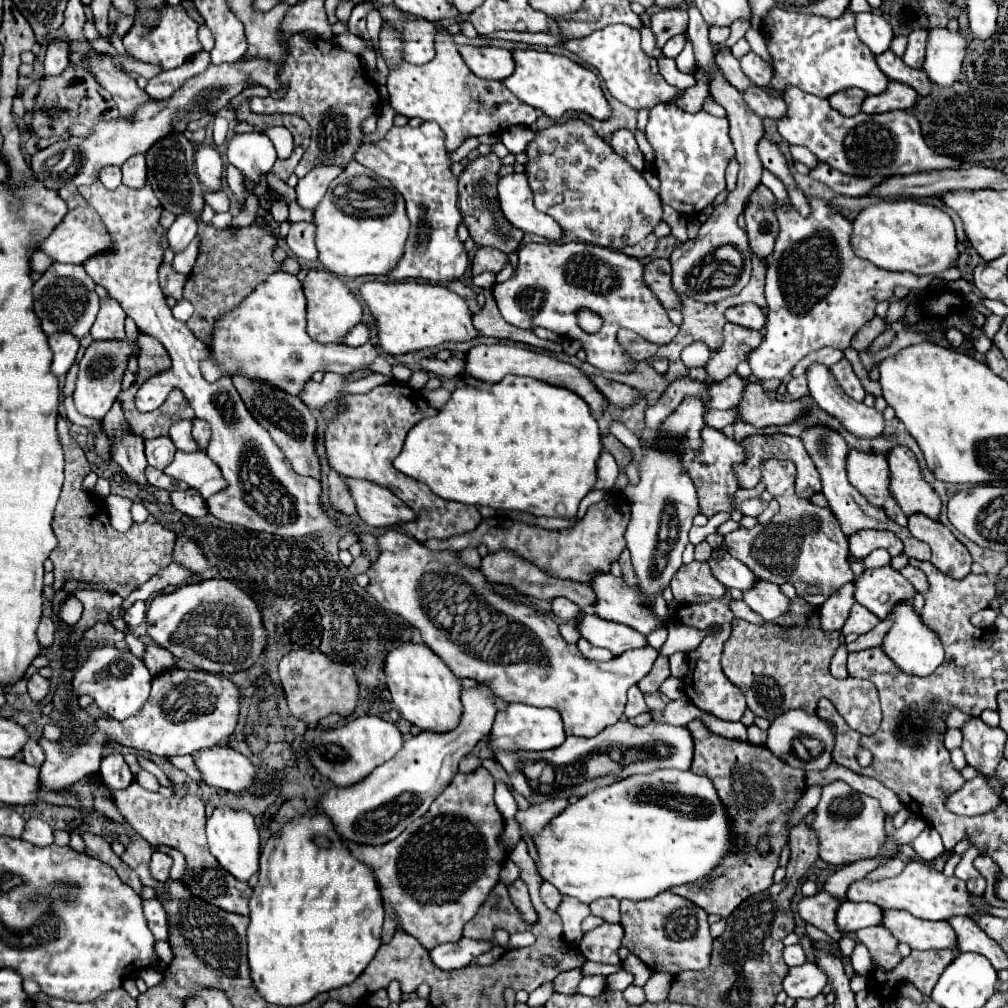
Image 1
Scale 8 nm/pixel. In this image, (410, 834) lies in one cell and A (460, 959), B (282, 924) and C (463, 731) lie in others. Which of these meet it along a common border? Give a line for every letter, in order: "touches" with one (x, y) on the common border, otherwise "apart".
A: touches (445, 942)
B: touches (376, 888)
C: touches (410, 823)

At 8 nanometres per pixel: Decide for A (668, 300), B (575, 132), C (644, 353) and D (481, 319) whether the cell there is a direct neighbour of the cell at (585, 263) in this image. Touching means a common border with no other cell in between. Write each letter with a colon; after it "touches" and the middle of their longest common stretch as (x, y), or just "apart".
A: touches (651, 288)
B: touches (600, 246)
C: touches (639, 335)
D: touches (501, 313)

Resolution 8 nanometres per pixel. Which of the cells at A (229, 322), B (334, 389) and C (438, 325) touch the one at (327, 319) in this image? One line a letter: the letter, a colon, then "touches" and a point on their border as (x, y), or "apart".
A: touches (306, 322)
B: apart
C: touches (363, 301)

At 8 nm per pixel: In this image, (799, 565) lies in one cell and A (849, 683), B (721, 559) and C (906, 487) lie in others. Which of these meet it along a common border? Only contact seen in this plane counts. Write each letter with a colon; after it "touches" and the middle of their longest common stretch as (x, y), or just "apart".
A: touches (808, 601)
B: touches (741, 562)
C: apart

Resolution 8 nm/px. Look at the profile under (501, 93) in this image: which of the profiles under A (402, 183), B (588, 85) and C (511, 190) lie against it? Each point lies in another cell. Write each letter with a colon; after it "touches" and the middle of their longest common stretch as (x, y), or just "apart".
A: touches (442, 130)
B: touches (519, 98)
C: apart

